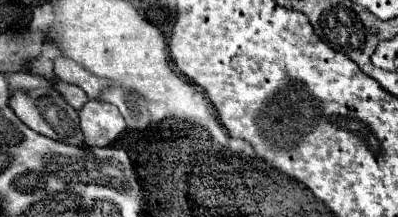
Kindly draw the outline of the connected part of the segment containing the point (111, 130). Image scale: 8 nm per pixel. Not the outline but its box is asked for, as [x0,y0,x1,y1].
[80,101,126,147]

